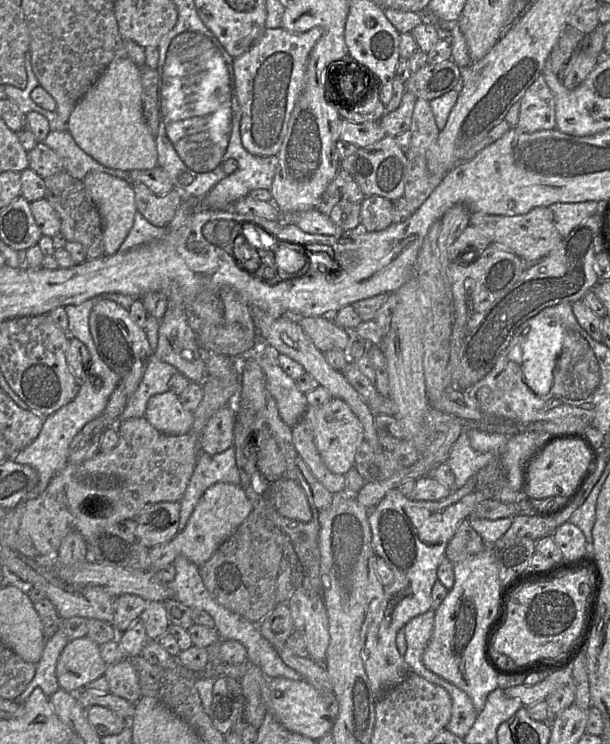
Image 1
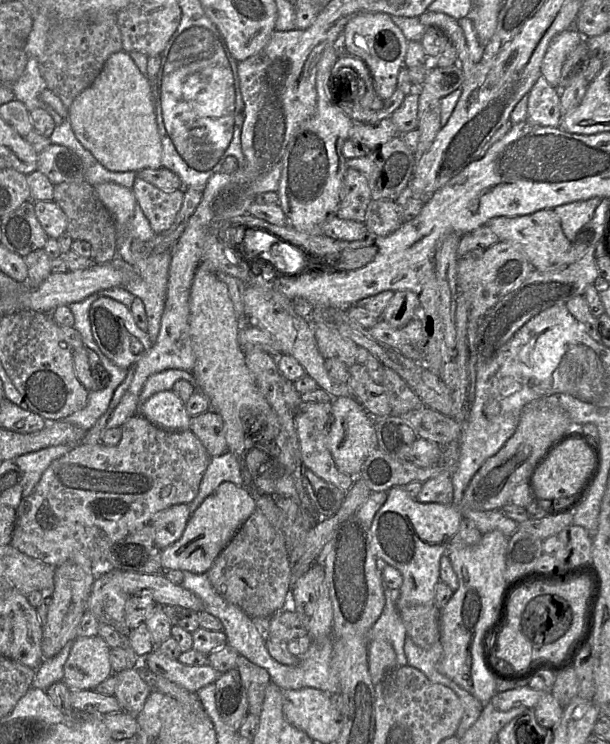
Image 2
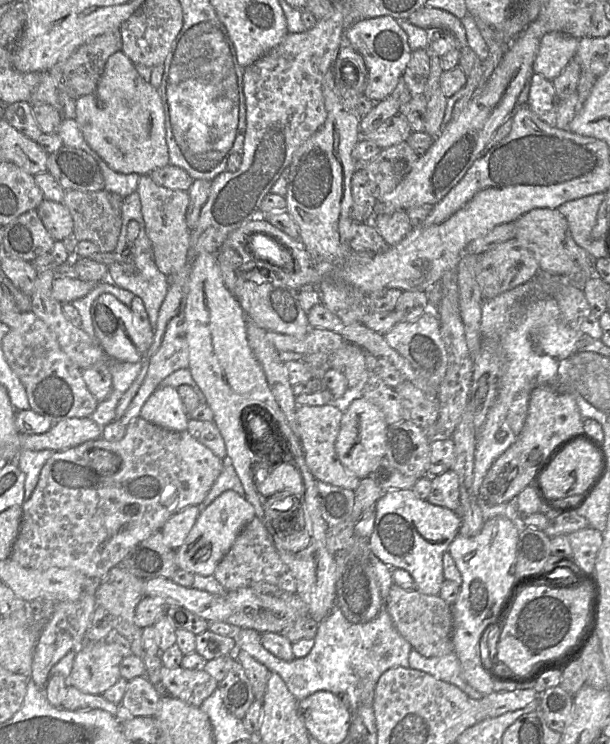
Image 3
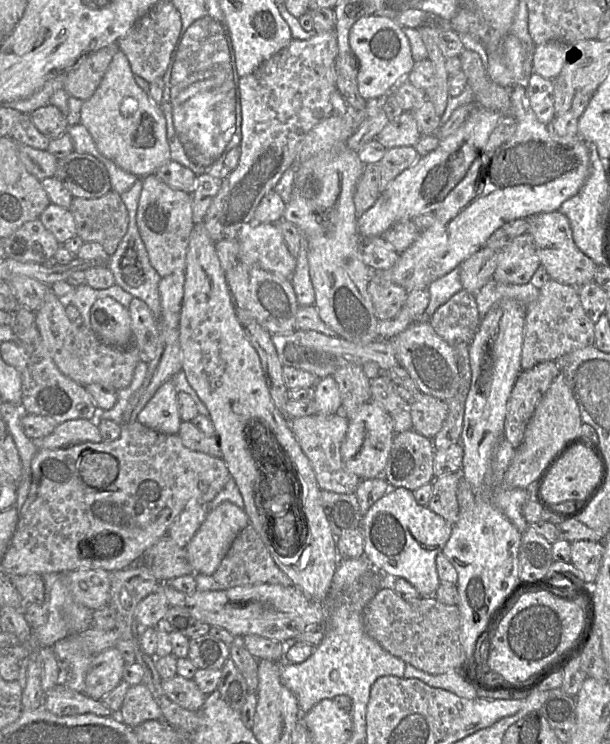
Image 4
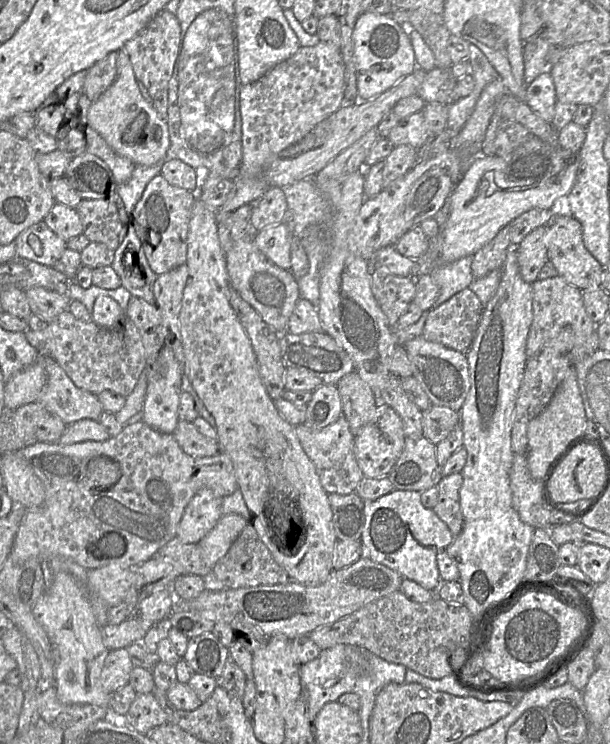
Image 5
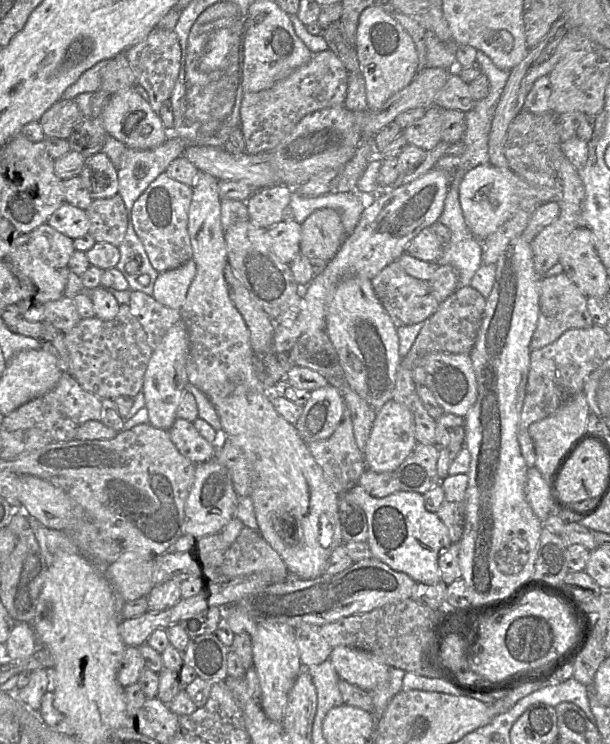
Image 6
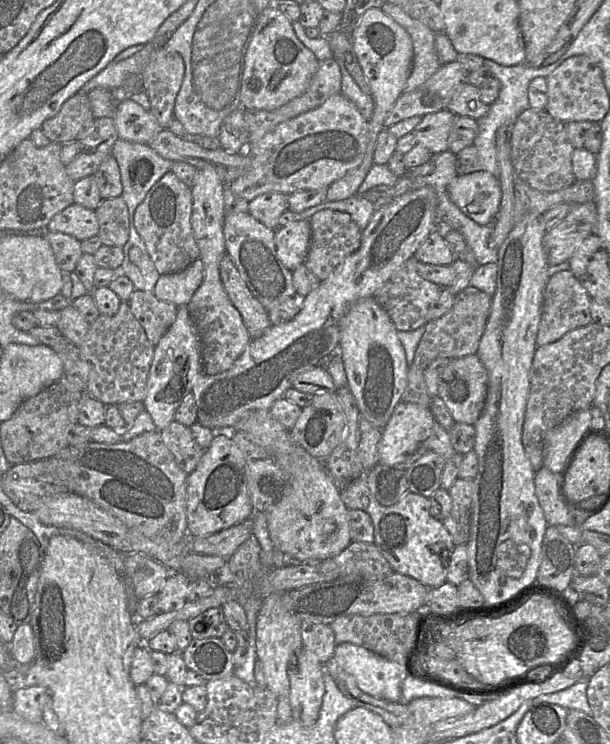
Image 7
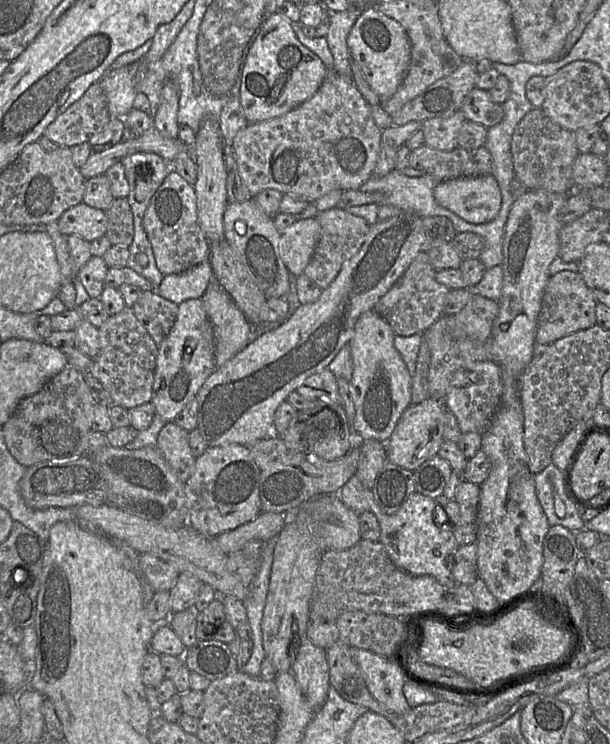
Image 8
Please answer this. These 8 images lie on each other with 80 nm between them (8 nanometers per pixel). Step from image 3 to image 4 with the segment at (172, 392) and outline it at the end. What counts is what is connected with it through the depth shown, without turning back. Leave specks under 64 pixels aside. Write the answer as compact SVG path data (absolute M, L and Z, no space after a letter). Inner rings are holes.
M166 380L139 412L137 420L159 432L177 434L182 422L177 394L173 381Z

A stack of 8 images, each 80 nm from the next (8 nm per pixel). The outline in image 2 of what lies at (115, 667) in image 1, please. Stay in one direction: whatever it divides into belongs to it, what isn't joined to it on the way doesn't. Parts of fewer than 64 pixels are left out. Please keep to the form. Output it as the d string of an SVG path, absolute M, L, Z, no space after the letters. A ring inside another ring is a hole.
M137 668L113 673L117 679L115 697L122 711L136 716L151 694L151 688L143 680Z

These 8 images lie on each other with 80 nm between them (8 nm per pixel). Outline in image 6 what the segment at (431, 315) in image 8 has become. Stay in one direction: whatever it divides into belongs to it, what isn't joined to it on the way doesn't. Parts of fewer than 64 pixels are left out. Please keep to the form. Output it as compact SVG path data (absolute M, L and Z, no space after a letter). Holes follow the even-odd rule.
M395 261L372 279L373 290L396 328L410 325L410 314L430 294L428 281L408 275Z

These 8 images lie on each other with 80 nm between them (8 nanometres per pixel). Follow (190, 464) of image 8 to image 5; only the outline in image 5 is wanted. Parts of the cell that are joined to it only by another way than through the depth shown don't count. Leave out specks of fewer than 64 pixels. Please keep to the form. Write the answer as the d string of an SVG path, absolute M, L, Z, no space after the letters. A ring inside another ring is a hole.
M179 420L172 434L184 453L189 456L208 457L221 451L217 440L201 434L193 422Z

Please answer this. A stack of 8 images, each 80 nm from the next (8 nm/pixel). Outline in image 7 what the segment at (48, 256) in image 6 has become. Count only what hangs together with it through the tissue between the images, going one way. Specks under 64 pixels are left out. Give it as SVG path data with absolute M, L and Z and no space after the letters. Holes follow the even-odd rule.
M46 230L43 236L51 245L59 268L63 272L74 272L79 259L83 255L81 241L71 235L49 230Z

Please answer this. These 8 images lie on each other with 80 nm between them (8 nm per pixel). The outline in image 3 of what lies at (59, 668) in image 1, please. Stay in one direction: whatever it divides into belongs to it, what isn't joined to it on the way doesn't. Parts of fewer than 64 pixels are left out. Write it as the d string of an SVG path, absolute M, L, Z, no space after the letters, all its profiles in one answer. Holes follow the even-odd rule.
M87 641L76 651L67 684L88 693L102 695L120 678L120 663L124 656L112 643Z

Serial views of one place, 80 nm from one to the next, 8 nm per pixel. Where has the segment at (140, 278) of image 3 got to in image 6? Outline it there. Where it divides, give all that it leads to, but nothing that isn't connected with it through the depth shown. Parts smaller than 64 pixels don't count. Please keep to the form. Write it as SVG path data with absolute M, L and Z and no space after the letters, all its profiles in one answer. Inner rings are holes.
M128 219L128 226L125 238L120 244L120 260L116 265L116 268L123 274L126 278L129 289L131 291L140 291L146 293L149 296L153 296L154 287L149 286L145 288L144 285L139 283L138 268L142 268L141 271L148 271L150 260L143 246L140 245L136 239L136 232L134 230L133 223L131 219Z

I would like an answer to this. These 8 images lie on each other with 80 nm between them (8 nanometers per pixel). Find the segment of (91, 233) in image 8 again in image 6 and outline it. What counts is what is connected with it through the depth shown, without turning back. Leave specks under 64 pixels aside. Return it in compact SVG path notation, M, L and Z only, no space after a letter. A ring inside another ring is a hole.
M69 203L62 204L48 218L47 223L73 240L87 235L90 227L86 211Z

